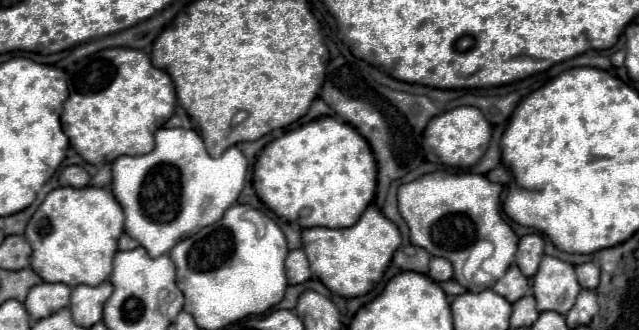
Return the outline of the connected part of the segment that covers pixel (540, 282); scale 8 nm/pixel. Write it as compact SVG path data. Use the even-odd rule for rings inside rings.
M544 256L532 284L534 298L538 300L538 312L554 310L566 314L580 292L574 266L554 256Z

